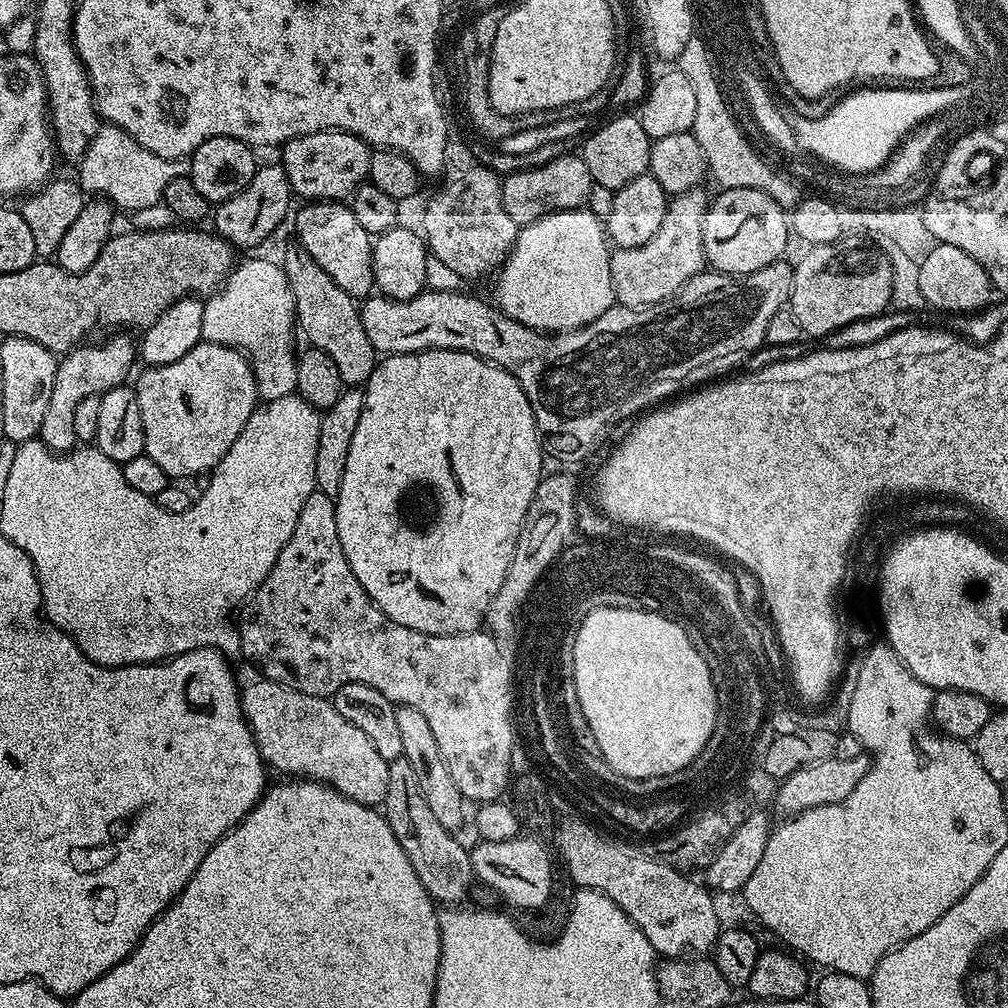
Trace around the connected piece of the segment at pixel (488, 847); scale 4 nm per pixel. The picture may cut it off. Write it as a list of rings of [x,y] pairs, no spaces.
[[[517,838],[514,840],[503,840],[502,842],[490,842],[485,840],[477,843],[477,848],[471,849],[472,871],[475,879],[484,884],[489,884],[496,892],[501,892],[510,903],[513,909],[537,908],[547,902],[553,895],[552,892],[552,864],[548,861],[548,852],[543,848],[541,841],[536,838]]]

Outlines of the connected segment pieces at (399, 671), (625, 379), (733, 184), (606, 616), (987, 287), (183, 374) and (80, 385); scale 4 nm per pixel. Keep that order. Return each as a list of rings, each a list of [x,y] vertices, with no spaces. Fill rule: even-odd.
[[[314,491],[310,494],[310,498],[306,498],[306,506],[302,506],[302,510],[298,514],[298,526],[294,526],[294,534],[290,538],[290,542],[286,542],[286,546],[282,546],[282,554],[278,554],[278,558],[274,562],[274,566],[270,570],[270,574],[266,574],[266,578],[263,582],[256,587],[256,591],[248,597],[246,603],[239,609],[238,612],[238,631],[240,633],[240,650],[246,657],[249,656],[258,667],[261,668],[263,675],[267,679],[278,682],[279,684],[285,684],[290,686],[294,690],[298,690],[302,694],[310,694],[311,696],[322,696],[325,698],[332,697],[335,692],[342,690],[342,686],[347,684],[361,684],[362,686],[374,686],[374,690],[378,690],[378,694],[386,694],[386,698],[397,706],[405,704],[406,706],[414,706],[418,709],[426,718],[426,722],[430,722],[430,730],[434,733],[434,738],[438,738],[438,746],[442,750],[442,758],[446,762],[446,766],[450,770],[450,774],[454,778],[454,782],[458,786],[460,793],[464,795],[465,801],[472,802],[476,800],[477,805],[488,803],[489,800],[501,799],[505,794],[504,791],[509,791],[510,781],[513,779],[514,771],[512,772],[512,759],[514,759],[514,753],[509,749],[510,737],[509,737],[509,725],[508,725],[508,706],[505,696],[508,695],[508,669],[505,669],[505,659],[503,658],[503,650],[497,639],[484,630],[477,630],[475,632],[463,632],[457,636],[431,636],[430,634],[422,634],[418,630],[410,630],[410,626],[402,626],[398,622],[394,622],[390,619],[384,611],[382,611],[377,604],[372,601],[366,594],[366,590],[362,586],[362,582],[358,582],[358,578],[354,578],[354,570],[350,570],[350,562],[346,562],[346,554],[342,550],[342,542],[338,538],[338,522],[336,521],[336,502],[331,496],[327,496],[325,492]]]
[[[777,262],[749,276],[728,276],[724,272],[705,270],[690,278],[679,294],[662,301],[664,308],[655,304],[656,312],[649,308],[614,306],[586,326],[555,334],[537,332],[535,328],[501,312],[495,303],[488,301],[487,304],[476,296],[467,296],[464,290],[425,290],[409,300],[391,300],[388,296],[373,294],[359,305],[359,309],[366,338],[370,338],[377,353],[401,356],[407,352],[445,348],[469,352],[506,370],[516,379],[518,386],[522,386],[522,394],[526,394],[534,410],[536,428],[540,431],[545,453],[551,459],[553,456],[561,460],[564,463],[561,465],[571,466],[592,456],[588,451],[588,444],[592,444],[592,424],[564,424],[564,420],[572,420],[576,412],[584,412],[584,408],[592,408],[592,404],[600,404],[600,400],[616,396],[617,389],[629,389],[635,381],[680,376],[692,365],[735,348],[759,349],[764,344],[770,318],[774,318],[774,314],[789,303],[791,295],[792,268],[784,262]]]
[[[700,38],[692,39],[678,58],[678,71],[694,82],[695,104],[698,107],[691,133],[702,150],[707,171],[720,183],[721,189],[762,190],[762,194],[770,194],[778,206],[786,210],[795,208],[802,199],[802,192],[795,188],[797,185],[787,175],[769,172],[769,168],[764,168],[764,164],[760,164],[752,152],[748,152],[748,144],[740,140],[740,132],[732,128],[732,120],[728,120],[728,112],[724,112],[724,104],[720,104],[720,92],[716,92],[716,84],[712,84],[712,76],[708,76],[708,58],[708,46]]]
[[[593,608],[578,630],[577,640],[573,650],[573,676],[576,679],[578,702],[581,703],[582,714],[593,731],[605,762],[609,767],[618,770],[628,778],[636,776],[649,776],[658,772],[669,772],[684,764],[685,760],[692,757],[700,744],[704,743],[704,737],[708,736],[712,727],[712,686],[708,681],[708,672],[704,664],[701,664],[700,656],[689,648],[688,640],[677,631],[677,625],[666,618],[662,618],[658,612],[643,612],[642,610],[630,610],[629,608]]]
[[[941,244],[931,245],[933,248],[919,261],[918,287],[922,290],[925,305],[933,304],[941,308],[941,313],[973,313],[989,306],[994,296],[992,282],[986,270],[966,250],[958,250],[958,246]]]
[[[201,342],[190,354],[178,358],[178,362],[161,368],[148,366],[143,370],[145,372],[134,381],[134,387],[144,427],[144,455],[154,458],[170,478],[195,478],[200,472],[211,473],[218,462],[222,462],[226,450],[234,446],[234,438],[242,434],[242,426],[246,426],[250,414],[258,407],[256,379],[248,357],[237,348]]]
[[[112,334],[101,348],[77,346],[67,353],[56,365],[56,385],[50,394],[46,415],[42,417],[42,430],[38,439],[52,452],[71,452],[78,441],[74,434],[74,409],[82,398],[103,396],[112,388],[119,388],[125,383],[132,363],[138,360],[138,344],[128,334]]]

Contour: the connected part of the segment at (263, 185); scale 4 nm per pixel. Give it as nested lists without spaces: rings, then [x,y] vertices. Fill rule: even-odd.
[[[273,162],[265,168],[264,165],[257,167],[254,178],[250,178],[250,182],[241,192],[234,194],[234,198],[215,205],[214,231],[217,236],[221,236],[225,242],[232,245],[233,249],[256,248],[283,222],[291,200],[294,200],[294,193],[279,163]]]

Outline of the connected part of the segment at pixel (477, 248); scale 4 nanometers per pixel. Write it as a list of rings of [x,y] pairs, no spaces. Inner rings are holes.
[[[475,167],[450,181],[445,192],[433,194],[432,201],[424,208],[422,227],[431,259],[450,266],[465,281],[491,277],[500,269],[512,251],[518,231],[514,218],[502,206],[501,177],[486,167]]]

